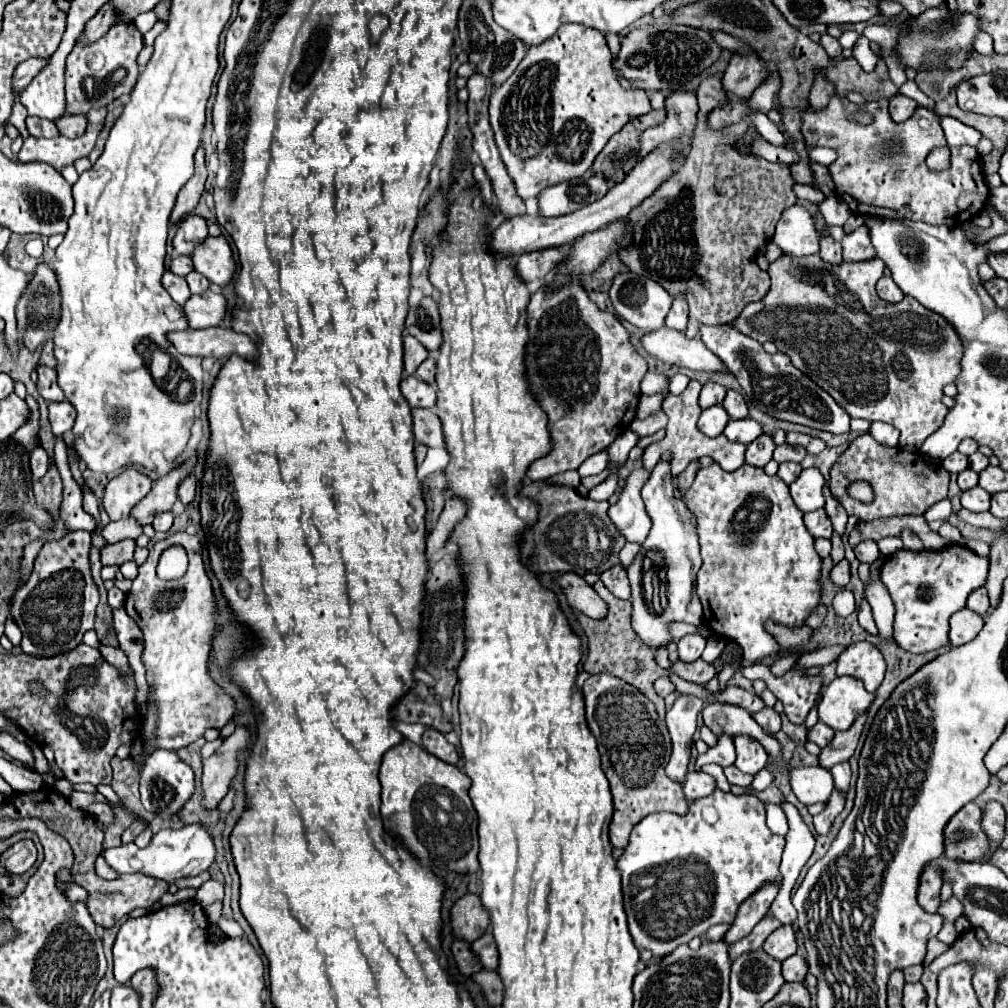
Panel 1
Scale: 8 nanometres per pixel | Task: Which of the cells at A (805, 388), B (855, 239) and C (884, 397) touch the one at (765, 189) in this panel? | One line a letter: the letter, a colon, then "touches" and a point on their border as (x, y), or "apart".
A: touches (711, 325)
B: apart
C: touches (755, 301)

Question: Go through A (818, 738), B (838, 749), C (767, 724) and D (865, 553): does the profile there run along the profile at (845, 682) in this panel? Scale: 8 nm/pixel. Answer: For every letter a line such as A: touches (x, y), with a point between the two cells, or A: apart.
A: touches (827, 725)
B: touches (852, 723)
C: apart
D: apart

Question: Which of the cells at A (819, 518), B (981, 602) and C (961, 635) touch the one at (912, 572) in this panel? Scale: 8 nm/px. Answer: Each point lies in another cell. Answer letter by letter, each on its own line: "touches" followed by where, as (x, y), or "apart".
A: apart
B: touches (971, 592)
C: touches (949, 620)

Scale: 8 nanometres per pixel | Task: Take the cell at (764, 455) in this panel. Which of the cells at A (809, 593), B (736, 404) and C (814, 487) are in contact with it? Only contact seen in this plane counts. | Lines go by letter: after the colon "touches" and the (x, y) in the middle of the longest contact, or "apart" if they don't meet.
A: touches (753, 465)
B: apart
C: apart

